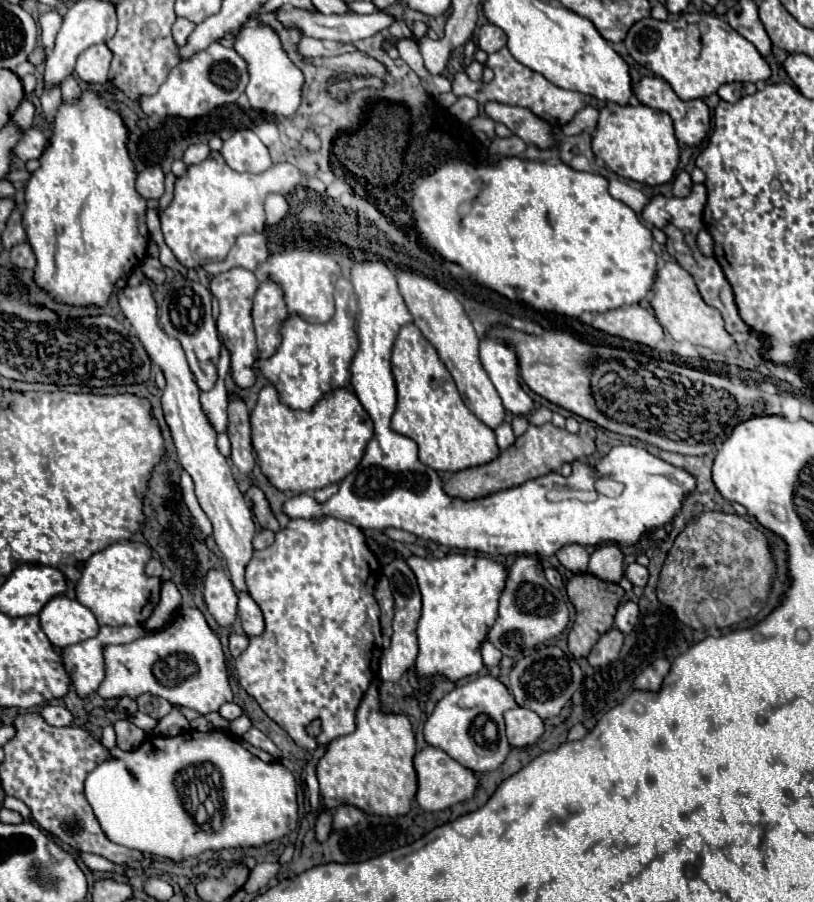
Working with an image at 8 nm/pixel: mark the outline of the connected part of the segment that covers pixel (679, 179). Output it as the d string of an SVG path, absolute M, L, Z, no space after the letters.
M680 172L672 184L672 194L682 198L682 196L688 196L692 190L692 180L690 180L690 174L688 172Z

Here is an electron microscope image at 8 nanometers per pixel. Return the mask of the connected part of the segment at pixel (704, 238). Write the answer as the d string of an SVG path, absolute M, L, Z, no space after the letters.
M700 230L700 234L698 234L698 246L700 246L702 254L706 254L706 256L714 254L714 242L712 242L712 236L708 234L708 230Z

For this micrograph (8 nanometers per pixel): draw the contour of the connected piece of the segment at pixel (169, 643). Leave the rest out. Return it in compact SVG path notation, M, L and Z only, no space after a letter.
M198 608L180 610L176 622L162 628L156 634L146 634L144 638L138 638L122 646L106 646L104 662L110 666L110 698L124 698L124 696L138 698L140 694L150 692L154 696L166 698L170 704L192 708L198 714L216 712L224 702L232 702L232 690L228 684L222 644L218 636L210 630L210 626L204 620L204 614Z

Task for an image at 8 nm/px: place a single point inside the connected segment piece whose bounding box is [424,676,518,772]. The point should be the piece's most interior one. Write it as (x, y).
(447, 728)

